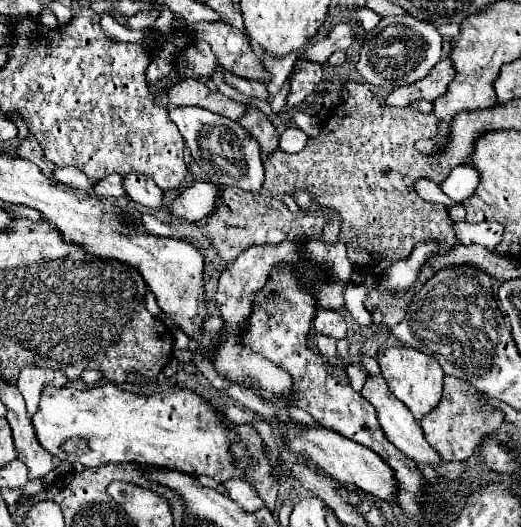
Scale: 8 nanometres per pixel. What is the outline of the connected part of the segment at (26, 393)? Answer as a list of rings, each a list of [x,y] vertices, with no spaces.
[[[25,366],[19,374],[19,382],[17,388],[23,394],[25,402],[27,402],[27,416],[33,418],[39,400],[43,396],[43,388],[45,386],[55,386],[61,388],[67,384],[67,376],[63,376],[59,370],[51,370],[51,368],[33,368],[33,366]]]

